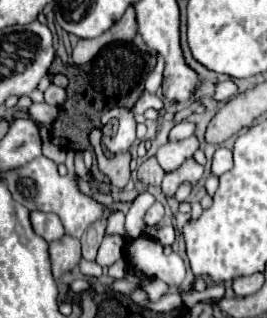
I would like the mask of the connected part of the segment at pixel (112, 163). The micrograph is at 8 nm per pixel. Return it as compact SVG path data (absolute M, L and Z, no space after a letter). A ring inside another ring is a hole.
M97 129L91 131L91 145L95 147L95 153L97 153L97 163L99 163L99 169L101 173L105 173L111 181L113 187L119 187L123 189L129 179L131 179L131 153L123 153L123 155L113 155L113 159L107 159L99 147L99 133Z

